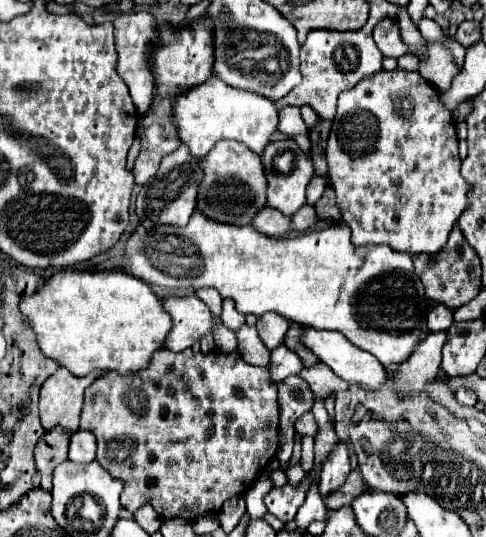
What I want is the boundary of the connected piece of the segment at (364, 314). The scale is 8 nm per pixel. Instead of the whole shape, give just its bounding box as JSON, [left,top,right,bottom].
[126,214,426,366]

